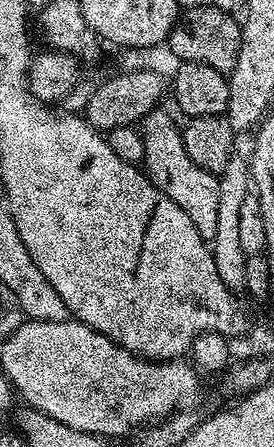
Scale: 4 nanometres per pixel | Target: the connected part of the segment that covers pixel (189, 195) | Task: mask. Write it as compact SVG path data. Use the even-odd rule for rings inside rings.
M162 110L149 111L140 124L146 154L144 160L146 176L156 185L156 189L160 189L169 199L176 201L176 205L180 205L184 213L188 213L188 221L196 225L203 239L213 240L220 201L218 176L208 173L208 169L200 169L200 165L196 165L196 161L188 157L188 149L184 149L180 123Z

